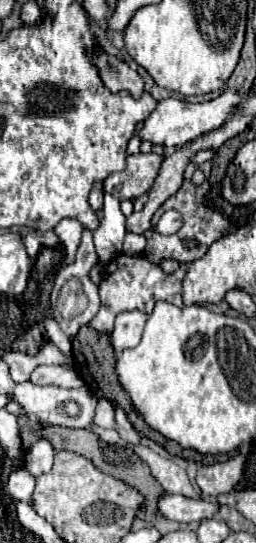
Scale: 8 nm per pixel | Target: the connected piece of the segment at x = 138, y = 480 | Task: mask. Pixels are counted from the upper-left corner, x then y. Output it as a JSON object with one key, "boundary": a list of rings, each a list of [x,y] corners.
{"boundary":[[[42,426],[40,428],[40,438],[46,438],[56,452],[60,452],[60,450],[76,452],[76,454],[88,458],[98,470],[102,470],[102,472],[106,472],[106,474],[110,474],[110,476],[126,482],[128,486],[136,488],[144,496],[144,502],[142,502],[140,510],[136,512],[136,516],[140,520],[146,520],[146,522],[152,522],[152,520],[158,518],[158,514],[156,514],[156,502],[158,502],[158,496],[162,496],[162,486],[150,476],[150,470],[146,468],[146,464],[142,464],[142,460],[138,460],[138,456],[134,456],[132,450],[110,446],[110,444],[102,442],[90,430],[72,430],[72,428],[60,428],[60,426]]]}

